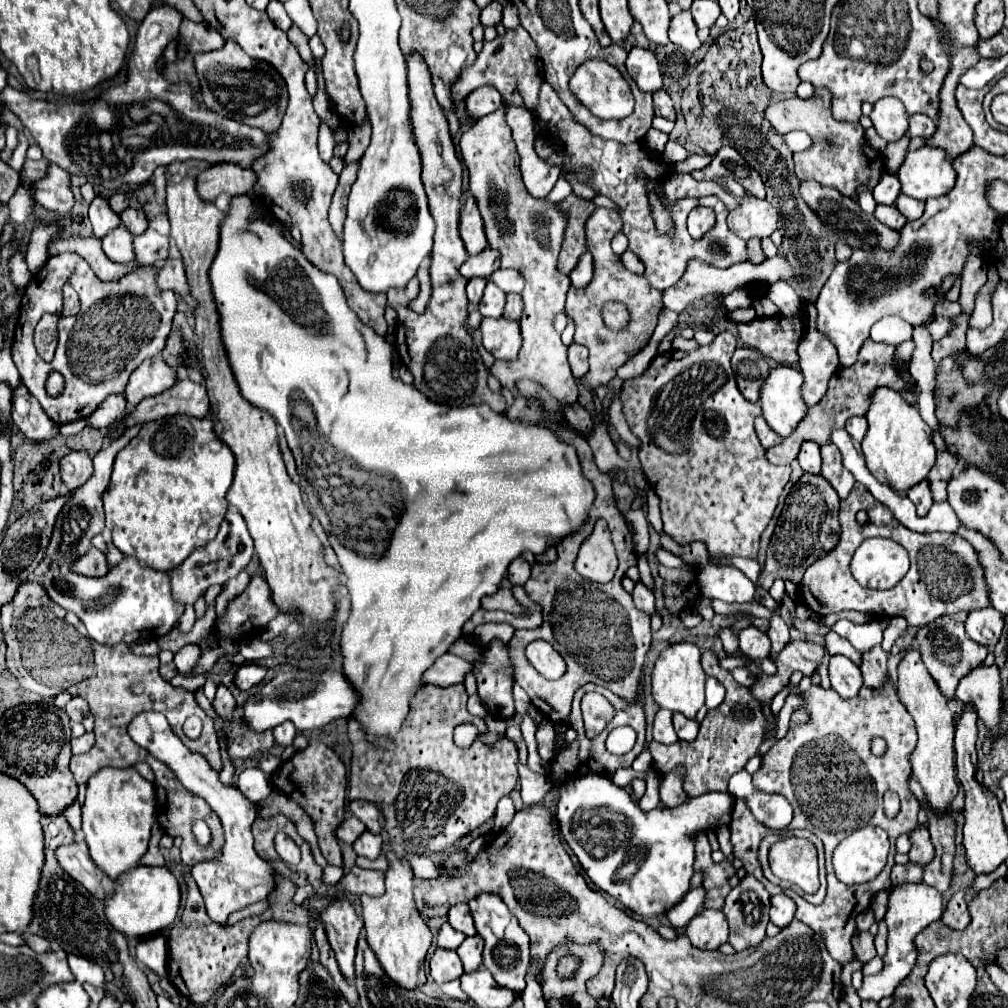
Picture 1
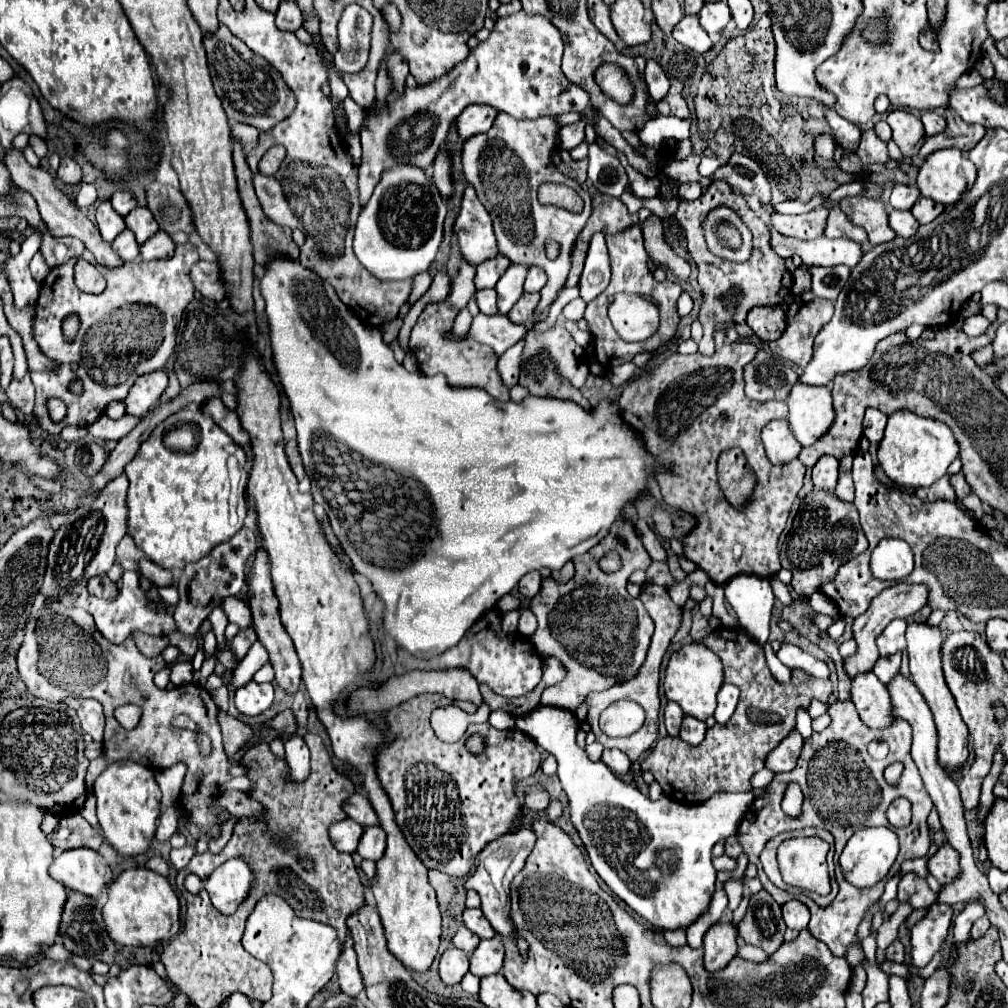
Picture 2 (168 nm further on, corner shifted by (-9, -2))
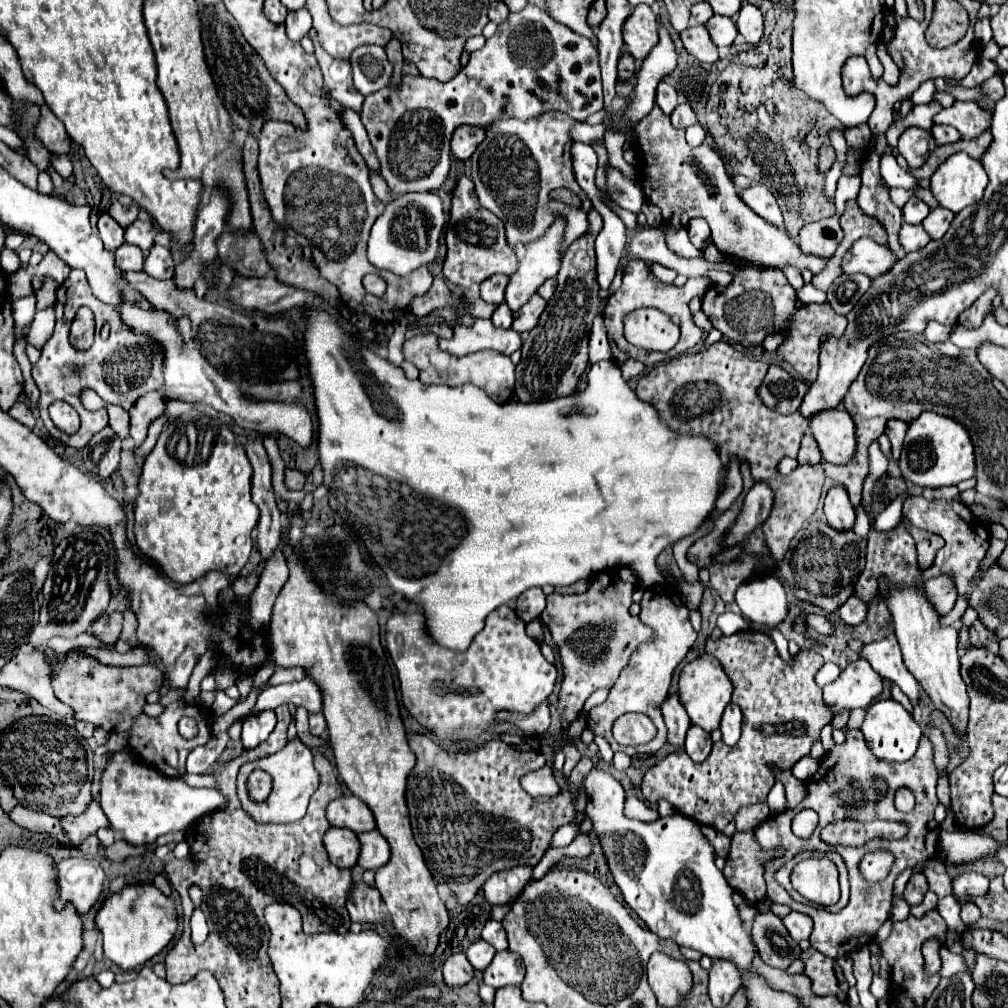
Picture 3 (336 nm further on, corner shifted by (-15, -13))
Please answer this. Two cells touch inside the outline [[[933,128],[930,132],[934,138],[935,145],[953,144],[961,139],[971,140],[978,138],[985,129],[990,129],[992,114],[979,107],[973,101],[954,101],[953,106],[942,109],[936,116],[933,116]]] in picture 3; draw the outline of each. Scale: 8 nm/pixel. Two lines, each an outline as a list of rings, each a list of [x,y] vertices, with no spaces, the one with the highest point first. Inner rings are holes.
[[[954,101],[953,106],[942,109],[933,116],[933,125],[948,125],[961,133],[962,139],[978,138],[985,129],[990,129],[992,114],[973,101]]]
[[[933,125],[930,132],[935,145],[953,144],[962,139],[961,133],[956,128],[948,125]]]

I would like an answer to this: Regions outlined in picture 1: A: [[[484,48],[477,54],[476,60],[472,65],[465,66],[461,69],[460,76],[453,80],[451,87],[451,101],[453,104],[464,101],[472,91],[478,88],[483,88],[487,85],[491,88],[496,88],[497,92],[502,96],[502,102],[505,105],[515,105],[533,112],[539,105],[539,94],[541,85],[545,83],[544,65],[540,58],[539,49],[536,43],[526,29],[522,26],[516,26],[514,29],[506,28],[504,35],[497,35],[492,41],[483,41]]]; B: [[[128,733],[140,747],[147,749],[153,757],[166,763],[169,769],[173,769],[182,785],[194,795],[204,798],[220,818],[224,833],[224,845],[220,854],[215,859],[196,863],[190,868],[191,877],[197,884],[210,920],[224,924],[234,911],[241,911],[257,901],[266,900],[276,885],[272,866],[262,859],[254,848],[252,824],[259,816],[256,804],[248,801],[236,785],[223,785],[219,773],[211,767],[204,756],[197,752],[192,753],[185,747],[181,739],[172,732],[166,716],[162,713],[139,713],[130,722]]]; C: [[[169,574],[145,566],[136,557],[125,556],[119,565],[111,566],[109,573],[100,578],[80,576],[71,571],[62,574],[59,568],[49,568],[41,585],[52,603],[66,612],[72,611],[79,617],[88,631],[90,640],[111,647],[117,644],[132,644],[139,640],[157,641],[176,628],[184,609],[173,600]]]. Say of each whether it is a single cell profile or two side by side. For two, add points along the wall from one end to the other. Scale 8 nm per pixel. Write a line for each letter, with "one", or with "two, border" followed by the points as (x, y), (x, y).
A: one
B: one
C: one

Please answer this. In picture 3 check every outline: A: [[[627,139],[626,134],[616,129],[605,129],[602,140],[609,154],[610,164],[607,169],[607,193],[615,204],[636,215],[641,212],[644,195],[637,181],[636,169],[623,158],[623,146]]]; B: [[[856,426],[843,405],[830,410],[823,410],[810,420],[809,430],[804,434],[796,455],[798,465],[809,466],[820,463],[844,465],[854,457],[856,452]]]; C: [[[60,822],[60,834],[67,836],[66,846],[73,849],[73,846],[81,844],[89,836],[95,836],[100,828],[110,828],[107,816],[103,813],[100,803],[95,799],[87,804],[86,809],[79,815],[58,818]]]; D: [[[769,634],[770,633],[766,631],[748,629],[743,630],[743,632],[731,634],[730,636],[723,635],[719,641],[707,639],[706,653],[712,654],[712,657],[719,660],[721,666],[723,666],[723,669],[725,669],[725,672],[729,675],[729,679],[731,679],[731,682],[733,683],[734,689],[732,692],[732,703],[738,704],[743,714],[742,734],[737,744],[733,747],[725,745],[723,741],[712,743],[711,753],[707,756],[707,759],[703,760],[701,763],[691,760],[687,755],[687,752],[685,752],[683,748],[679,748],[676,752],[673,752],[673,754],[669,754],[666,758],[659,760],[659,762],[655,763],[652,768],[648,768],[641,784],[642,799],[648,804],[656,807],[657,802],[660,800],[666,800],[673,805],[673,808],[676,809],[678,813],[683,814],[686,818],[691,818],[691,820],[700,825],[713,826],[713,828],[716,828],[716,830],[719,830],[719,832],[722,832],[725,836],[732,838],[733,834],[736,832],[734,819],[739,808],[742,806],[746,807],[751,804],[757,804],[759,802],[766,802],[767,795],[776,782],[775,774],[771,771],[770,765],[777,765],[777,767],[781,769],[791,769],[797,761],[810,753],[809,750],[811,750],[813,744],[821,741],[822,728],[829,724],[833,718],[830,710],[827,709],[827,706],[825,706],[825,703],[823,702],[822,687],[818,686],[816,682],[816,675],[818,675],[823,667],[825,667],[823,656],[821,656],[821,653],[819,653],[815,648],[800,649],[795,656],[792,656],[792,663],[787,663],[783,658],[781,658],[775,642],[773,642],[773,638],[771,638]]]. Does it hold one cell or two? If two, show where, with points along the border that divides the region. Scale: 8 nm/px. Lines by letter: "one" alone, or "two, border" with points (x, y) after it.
A: two, border (610, 167), (615, 167), (627, 177), (636, 180)
B: two, border (809, 430), (818, 445), (823, 461)
C: one
D: one

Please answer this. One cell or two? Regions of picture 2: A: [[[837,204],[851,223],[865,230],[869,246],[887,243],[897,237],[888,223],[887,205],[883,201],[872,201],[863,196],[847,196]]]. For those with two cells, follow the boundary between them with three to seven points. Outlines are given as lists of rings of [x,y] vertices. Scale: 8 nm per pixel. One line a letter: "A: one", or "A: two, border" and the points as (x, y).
A: one

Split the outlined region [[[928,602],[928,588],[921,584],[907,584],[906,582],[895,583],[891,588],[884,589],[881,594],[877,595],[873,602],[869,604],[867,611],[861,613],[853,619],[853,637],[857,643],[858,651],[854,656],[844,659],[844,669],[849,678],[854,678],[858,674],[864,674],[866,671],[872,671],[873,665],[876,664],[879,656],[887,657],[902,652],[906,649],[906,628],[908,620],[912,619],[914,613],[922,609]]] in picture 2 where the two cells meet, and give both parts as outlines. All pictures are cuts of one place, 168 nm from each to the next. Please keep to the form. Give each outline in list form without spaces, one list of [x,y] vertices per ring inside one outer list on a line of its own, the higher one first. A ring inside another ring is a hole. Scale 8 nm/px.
[[[906,582],[895,583],[891,588],[884,589],[881,594],[877,595],[873,602],[869,604],[867,611],[861,613],[853,619],[853,637],[857,643],[858,651],[854,656],[844,659],[844,669],[849,678],[854,678],[858,674],[864,674],[866,671],[872,671],[873,665],[876,664],[880,654],[876,645],[879,634],[885,630],[895,619],[912,619],[914,613],[922,609],[928,602],[928,588],[921,584],[907,584]]]
[[[895,619],[885,626],[876,640],[880,656],[887,657],[906,649],[907,624],[906,619]]]

